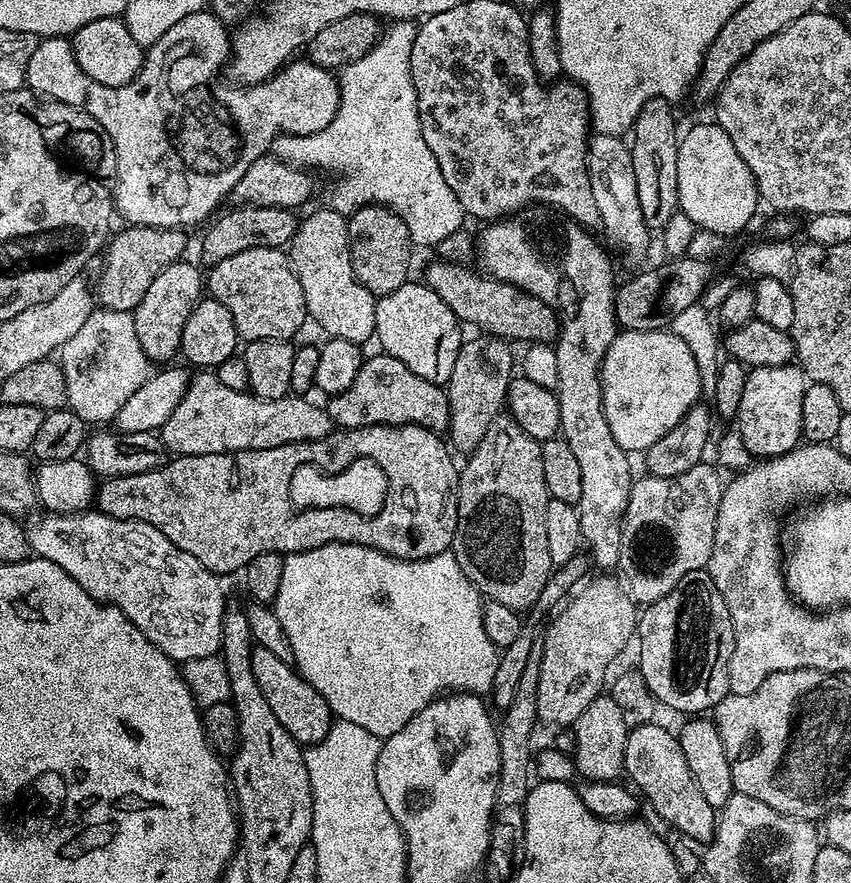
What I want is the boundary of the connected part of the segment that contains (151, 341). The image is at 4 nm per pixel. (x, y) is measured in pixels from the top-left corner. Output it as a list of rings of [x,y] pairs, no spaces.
[[[187,260],[176,261],[170,266],[166,267],[164,270],[162,270],[162,272],[158,274],[158,277],[154,278],[154,282],[152,282],[150,284],[149,289],[146,290],[145,297],[142,298],[142,301],[140,301],[139,306],[137,306],[135,311],[133,312],[134,326],[138,330],[138,342],[142,342],[142,350],[147,354],[149,361],[156,362],[156,360],[164,360],[160,362],[168,362],[171,361],[168,359],[170,359],[172,355],[175,357],[177,353],[179,353],[180,339],[182,338],[182,326],[186,326],[186,318],[190,316],[190,314],[193,312],[194,306],[202,298],[202,293],[204,290],[204,278],[202,272],[199,272],[199,270],[194,265],[186,261]]]

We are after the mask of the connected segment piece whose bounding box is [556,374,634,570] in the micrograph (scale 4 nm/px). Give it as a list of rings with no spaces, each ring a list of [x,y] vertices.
[[[579,374],[557,378],[556,397],[560,407],[560,432],[562,439],[574,450],[578,467],[582,469],[582,498],[578,505],[580,513],[580,535],[592,547],[591,559],[601,564],[601,569],[612,570],[620,563],[620,533],[624,513],[631,498],[634,473],[628,465],[629,453],[614,442],[610,426],[604,417],[600,401],[600,378],[596,374]]]

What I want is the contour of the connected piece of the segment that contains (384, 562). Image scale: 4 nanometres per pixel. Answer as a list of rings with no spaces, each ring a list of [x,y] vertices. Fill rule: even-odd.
[[[327,544],[321,548],[315,548],[309,552],[294,552],[284,556],[282,568],[282,582],[278,582],[278,594],[274,601],[274,611],[293,647],[295,667],[301,676],[326,698],[333,717],[354,722],[354,726],[362,726],[362,730],[370,730],[370,734],[381,738],[387,738],[398,734],[410,718],[419,714],[425,706],[437,696],[447,693],[449,690],[459,690],[473,694],[484,694],[493,687],[496,678],[496,665],[498,663],[498,649],[490,642],[489,629],[484,628],[486,617],[482,607],[481,593],[476,591],[471,582],[464,577],[464,571],[458,566],[455,555],[441,554],[432,556],[428,560],[396,560],[379,552],[376,548],[370,548],[366,544]]]

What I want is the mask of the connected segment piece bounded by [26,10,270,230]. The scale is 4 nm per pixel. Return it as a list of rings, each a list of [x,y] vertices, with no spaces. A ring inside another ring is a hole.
[[[205,10],[189,14],[188,17],[182,18],[182,22],[170,26],[170,30],[166,30],[166,34],[162,34],[162,38],[158,38],[158,42],[154,42],[151,48],[147,49],[144,64],[140,67],[140,73],[122,86],[102,86],[102,82],[94,82],[94,78],[90,78],[90,74],[86,74],[82,70],[82,66],[78,66],[78,62],[74,58],[71,39],[44,38],[37,43],[34,54],[30,58],[26,81],[27,87],[48,100],[57,100],[66,106],[81,108],[86,114],[90,114],[90,118],[94,118],[94,122],[98,122],[98,126],[102,126],[102,130],[106,130],[106,134],[112,140],[114,154],[116,155],[114,208],[119,215],[121,212],[128,219],[125,221],[129,225],[141,224],[151,228],[178,228],[181,230],[189,230],[188,228],[194,227],[195,224],[201,223],[200,225],[203,225],[217,211],[215,208],[223,200],[231,197],[233,190],[235,190],[242,178],[242,174],[246,174],[246,170],[250,170],[250,166],[255,160],[259,160],[261,156],[269,151],[269,141],[267,144],[264,140],[235,140],[232,137],[232,92],[226,85],[219,84],[216,81],[220,76],[220,67],[223,64],[225,67],[230,60],[230,32],[227,32],[227,30],[229,29],[226,24],[219,20],[212,11]]]

